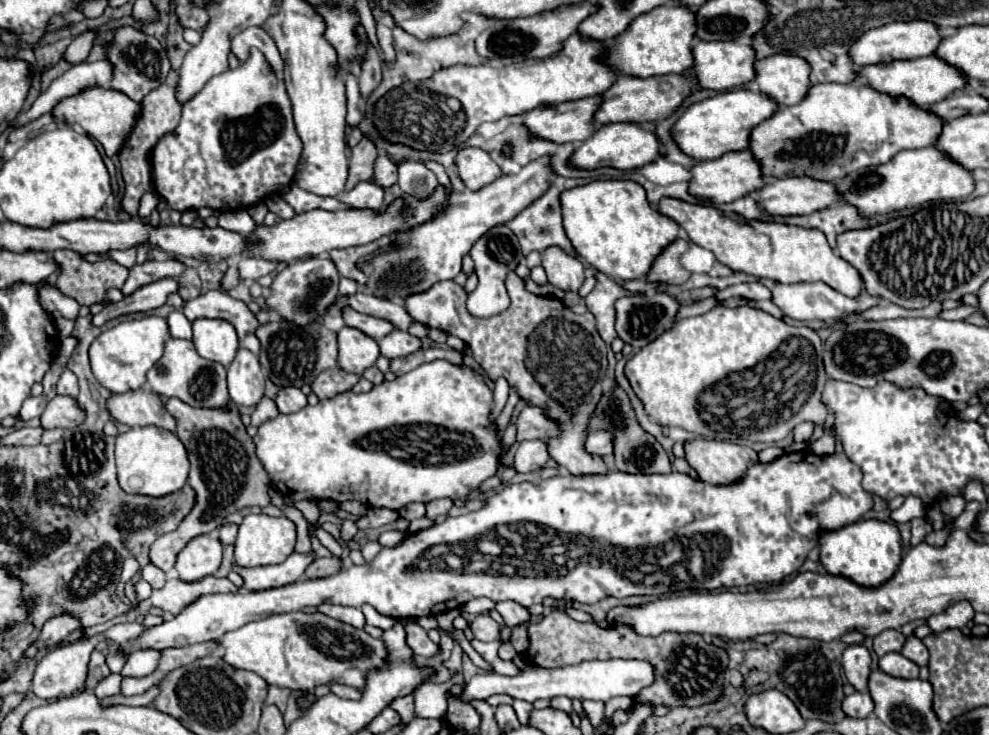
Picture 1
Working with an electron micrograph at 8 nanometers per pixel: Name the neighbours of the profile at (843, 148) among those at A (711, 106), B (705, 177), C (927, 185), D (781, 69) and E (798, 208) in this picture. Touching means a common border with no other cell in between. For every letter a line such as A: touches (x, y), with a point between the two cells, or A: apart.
A: touches (758, 124)
B: touches (758, 164)
C: touches (887, 161)
D: touches (799, 101)
E: touches (803, 175)

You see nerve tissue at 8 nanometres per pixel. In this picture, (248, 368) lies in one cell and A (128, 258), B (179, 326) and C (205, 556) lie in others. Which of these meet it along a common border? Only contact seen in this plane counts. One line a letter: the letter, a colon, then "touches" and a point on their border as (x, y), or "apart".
A: apart
B: apart
C: apart

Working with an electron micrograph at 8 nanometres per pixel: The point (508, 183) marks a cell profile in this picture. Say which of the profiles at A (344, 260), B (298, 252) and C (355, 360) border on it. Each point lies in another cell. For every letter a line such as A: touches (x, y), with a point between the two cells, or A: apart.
A: touches (367, 281)
B: touches (426, 220)
C: apart

